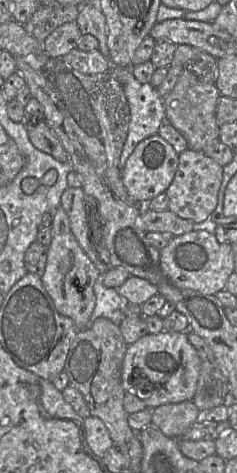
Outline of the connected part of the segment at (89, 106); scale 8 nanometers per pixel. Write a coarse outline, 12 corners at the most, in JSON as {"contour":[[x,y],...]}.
{"contour":[[62,57],[43,73],[98,175],[121,200],[130,124],[121,83]]}

